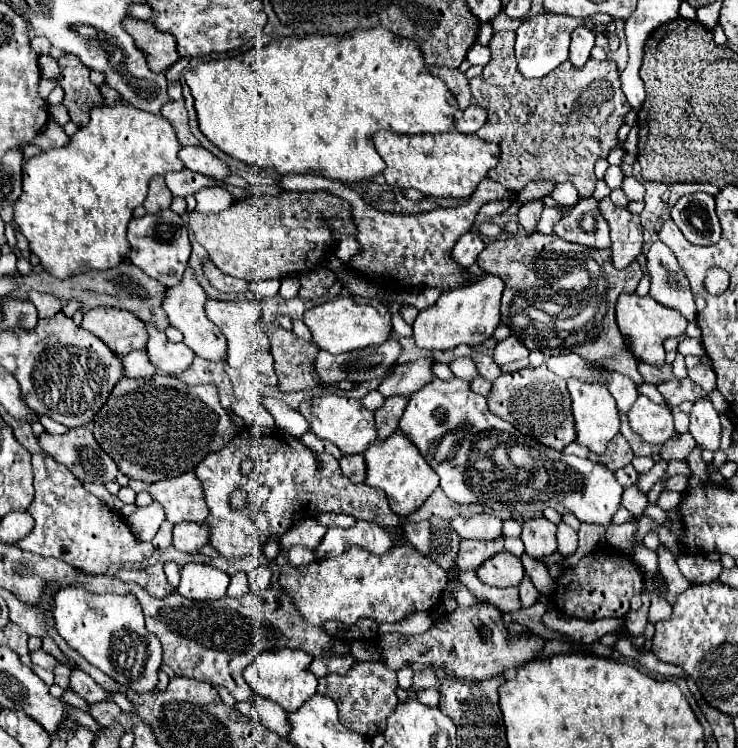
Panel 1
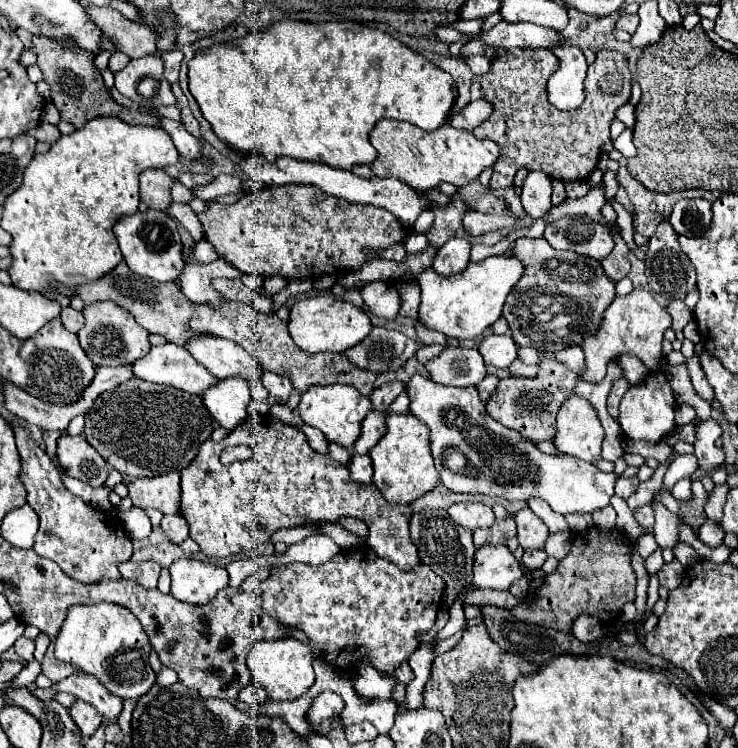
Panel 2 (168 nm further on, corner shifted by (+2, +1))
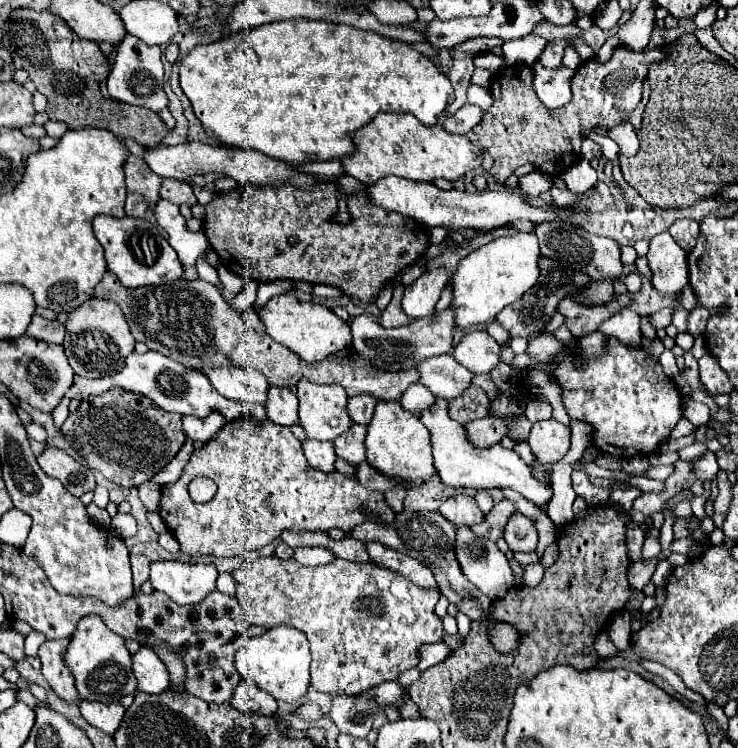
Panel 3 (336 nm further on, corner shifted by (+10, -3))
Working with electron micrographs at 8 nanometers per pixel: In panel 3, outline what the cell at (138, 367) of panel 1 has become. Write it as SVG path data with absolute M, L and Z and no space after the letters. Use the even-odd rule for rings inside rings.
M29 422L29 424L27 424L27 436L29 436L31 440L45 442L45 438L47 438L47 432L45 432L45 428L43 428L41 424L37 424L37 422Z

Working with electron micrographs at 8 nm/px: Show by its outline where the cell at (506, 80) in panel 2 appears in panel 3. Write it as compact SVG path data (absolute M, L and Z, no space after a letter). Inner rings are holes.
M619 46L613 50L611 60L605 64L595 60L583 62L573 76L573 100L559 110L543 108L531 86L533 70L527 64L513 64L495 72L489 86L493 106L473 128L479 146L495 160L491 168L495 182L505 184L511 172L521 164L533 164L539 172L559 176L563 168L567 170L573 162L579 160L585 132L595 132L597 126L613 127L627 118L627 114L641 100L641 82L647 76L649 64L659 62L663 56L663 48L651 52L633 52Z

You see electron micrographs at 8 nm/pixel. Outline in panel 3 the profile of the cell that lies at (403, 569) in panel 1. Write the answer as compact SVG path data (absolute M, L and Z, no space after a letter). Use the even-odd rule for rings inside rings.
M259 558L249 566L247 580L237 586L237 598L249 624L265 628L285 624L305 632L313 658L311 686L337 696L363 694L371 686L377 686L377 682L397 680L401 672L413 668L417 664L417 648L427 642L439 642L443 636L441 620L433 612L439 596L437 588L413 586L413 582L381 564L363 564L343 558L335 558L327 566L313 568L301 566L293 558Z

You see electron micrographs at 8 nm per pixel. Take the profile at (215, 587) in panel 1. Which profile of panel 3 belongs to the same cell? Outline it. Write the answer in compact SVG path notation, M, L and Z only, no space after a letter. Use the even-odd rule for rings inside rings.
M175 560L153 562L151 578L155 590L165 592L179 606L197 604L215 590L219 572L213 564L185 564Z

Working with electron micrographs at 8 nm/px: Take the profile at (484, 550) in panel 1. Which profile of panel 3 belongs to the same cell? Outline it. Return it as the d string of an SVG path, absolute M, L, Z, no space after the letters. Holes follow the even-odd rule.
M501 500L499 504L493 506L493 510L485 516L485 520L477 526L473 526L473 534L477 534L479 538L487 538L487 540L493 540L497 542L499 538L503 538L503 528L507 526L507 520L509 516L515 512L515 506L513 502L509 500Z

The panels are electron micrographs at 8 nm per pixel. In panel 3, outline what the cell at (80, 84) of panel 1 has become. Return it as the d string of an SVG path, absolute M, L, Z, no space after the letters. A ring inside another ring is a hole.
M17 8L11 20L3 26L3 46L11 52L15 66L29 72L29 80L35 88L47 96L47 116L53 122L63 122L67 128L77 130L85 126L107 128L121 138L131 138L145 148L155 148L169 132L161 116L153 110L115 104L101 96L99 82L107 78L111 66L99 46L89 40L77 38L63 18L49 12L35 12L29 8Z

